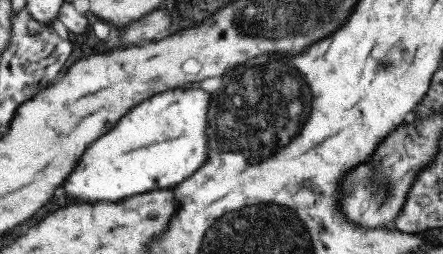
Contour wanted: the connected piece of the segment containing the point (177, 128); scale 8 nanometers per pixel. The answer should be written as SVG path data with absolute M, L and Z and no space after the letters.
M174 89L134 105L118 123L90 143L66 183L70 199L118 201L136 193L166 189L190 177L206 159L204 111L210 97L200 89Z

